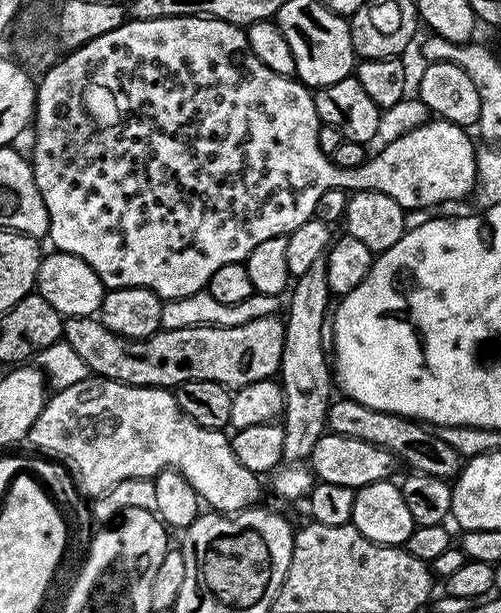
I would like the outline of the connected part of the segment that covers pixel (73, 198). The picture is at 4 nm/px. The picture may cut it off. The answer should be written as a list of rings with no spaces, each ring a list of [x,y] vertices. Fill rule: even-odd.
[[[178,16],[177,18],[153,18],[152,20],[136,20],[128,19],[121,26],[117,26],[117,30],[109,30],[109,34],[101,34],[101,38],[93,38],[89,43],[82,44],[81,47],[73,52],[66,53],[62,58],[55,61],[50,68],[42,73],[43,81],[40,79],[37,84],[35,94],[35,114],[33,117],[33,132],[35,128],[35,149],[29,152],[31,161],[31,169],[33,170],[33,178],[37,182],[37,190],[41,190],[41,202],[45,202],[45,210],[49,214],[49,230],[47,236],[49,240],[55,243],[54,247],[60,252],[68,252],[77,258],[84,260],[89,267],[96,272],[101,278],[104,289],[112,288],[148,288],[159,295],[159,299],[166,302],[168,300],[176,300],[177,298],[185,298],[189,294],[197,294],[204,291],[209,282],[209,278],[213,278],[213,274],[217,274],[217,270],[221,270],[221,266],[229,266],[230,264],[242,264],[246,261],[248,254],[255,247],[261,246],[261,242],[267,241],[268,238],[277,238],[278,236],[287,236],[293,230],[297,230],[297,226],[301,226],[305,221],[312,219],[315,214],[315,207],[321,198],[321,194],[325,194],[325,190],[333,190],[341,188],[350,190],[351,192],[380,192],[381,194],[389,194],[389,198],[393,198],[393,202],[397,202],[405,210],[424,209],[432,210],[438,204],[447,204],[450,200],[463,200],[467,195],[476,191],[476,180],[478,178],[478,162],[476,160],[477,144],[470,140],[468,129],[458,128],[456,124],[450,124],[447,120],[431,118],[426,124],[417,126],[415,130],[409,131],[407,134],[397,138],[396,141],[389,141],[382,145],[379,153],[372,155],[361,166],[357,166],[353,170],[345,170],[339,168],[331,161],[330,156],[327,156],[321,150],[319,145],[319,130],[320,122],[319,115],[315,109],[314,95],[307,96],[267,96],[267,84],[283,84],[284,76],[277,74],[273,70],[269,70],[269,66],[265,66],[265,62],[261,62],[261,58],[257,58],[257,54],[253,54],[249,50],[249,42],[247,41],[247,33],[240,25],[230,24],[224,20],[210,20],[207,16]]]

